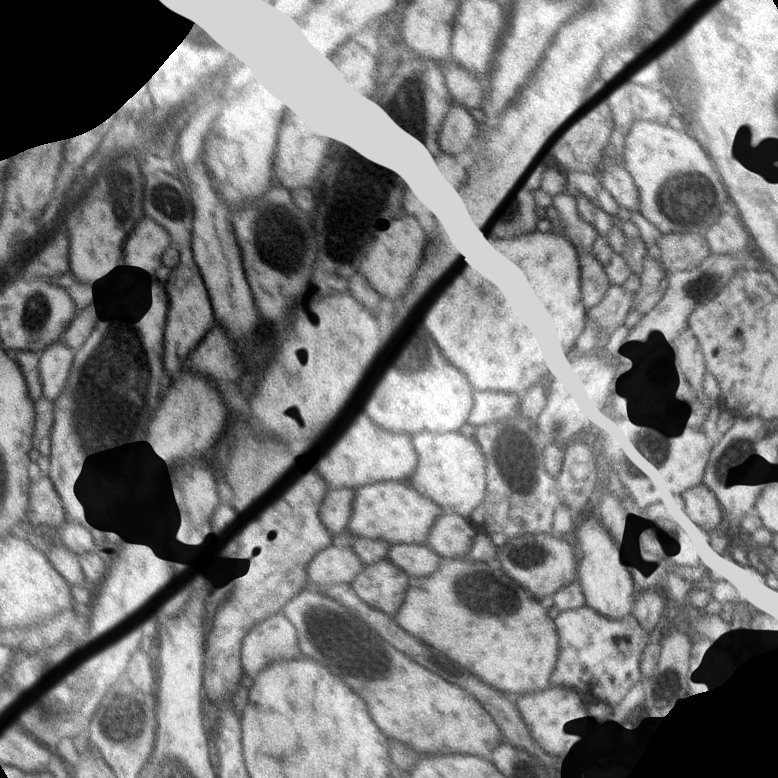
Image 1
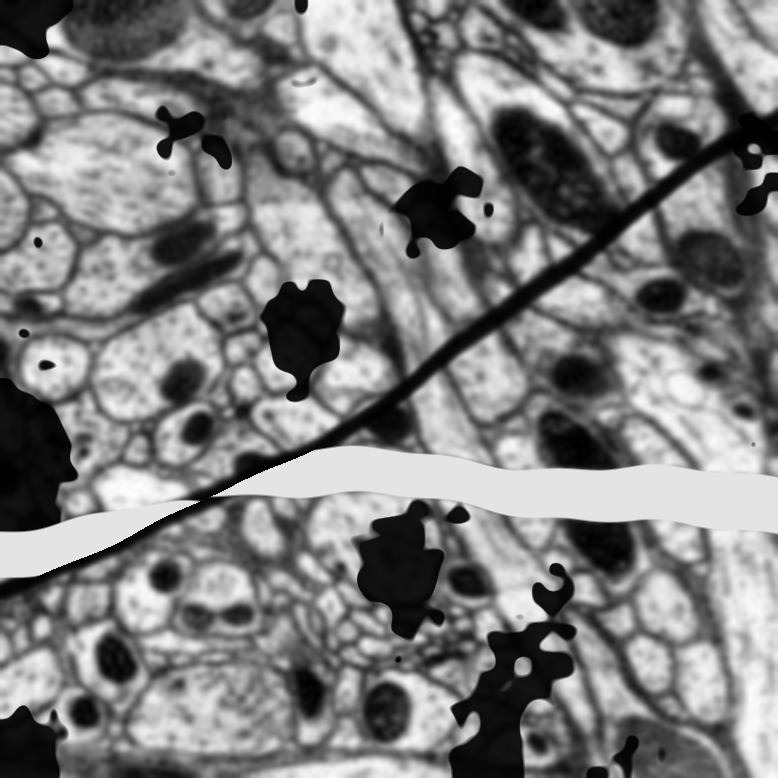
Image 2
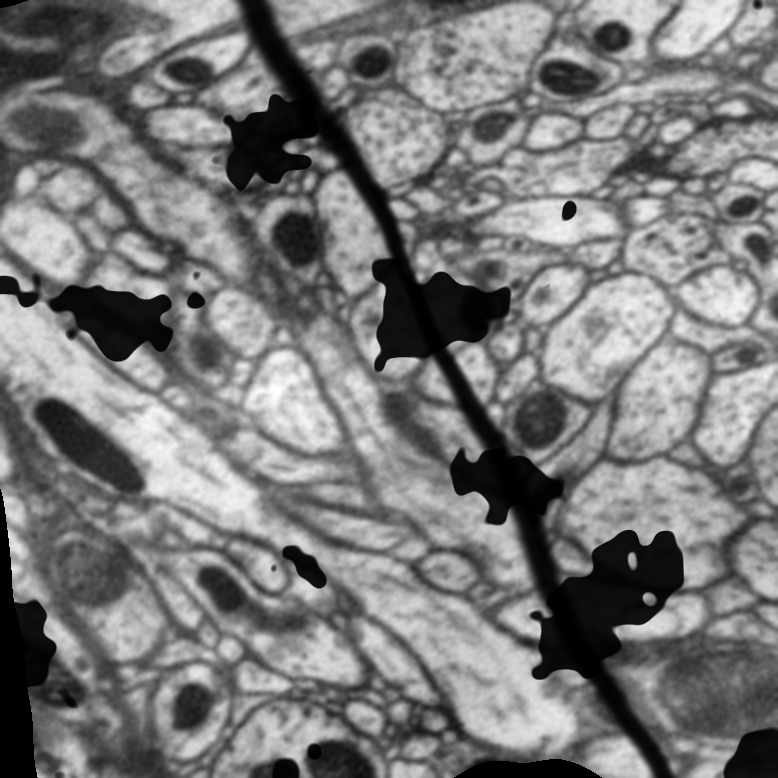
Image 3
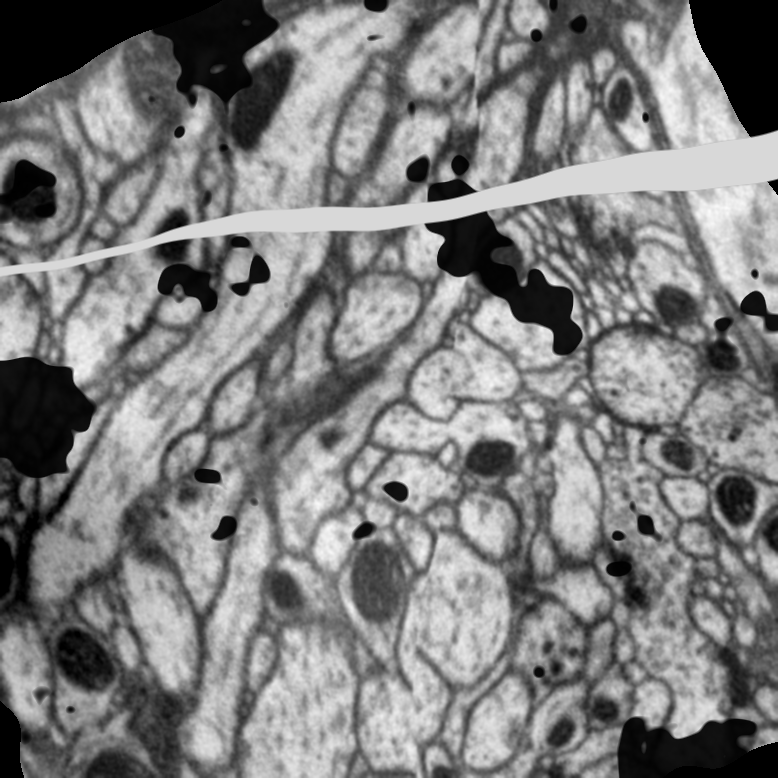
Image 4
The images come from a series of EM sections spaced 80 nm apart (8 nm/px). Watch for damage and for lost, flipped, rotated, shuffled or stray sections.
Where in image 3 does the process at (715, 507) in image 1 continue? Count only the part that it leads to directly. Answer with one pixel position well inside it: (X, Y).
(608, 123)

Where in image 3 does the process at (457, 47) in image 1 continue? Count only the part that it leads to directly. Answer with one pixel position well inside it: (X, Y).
(73, 189)

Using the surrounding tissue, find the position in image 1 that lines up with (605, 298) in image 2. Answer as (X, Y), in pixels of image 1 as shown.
(202, 250)

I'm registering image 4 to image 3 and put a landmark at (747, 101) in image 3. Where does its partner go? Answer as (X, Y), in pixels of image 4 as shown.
(742, 677)

